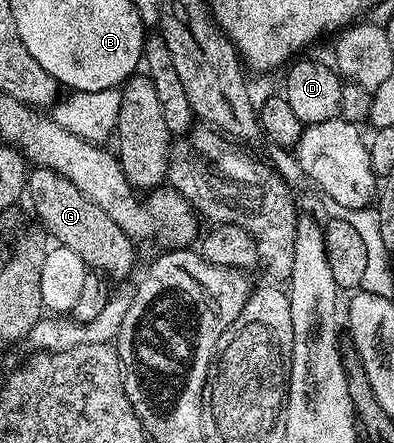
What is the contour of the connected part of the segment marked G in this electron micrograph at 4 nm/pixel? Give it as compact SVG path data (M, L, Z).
M33 167L28 173L26 200L32 203L34 216L36 211L37 218L44 223L43 231L48 231L59 247L74 250L89 269L104 273L112 282L124 280L131 274L137 248L132 237L125 234L106 210L90 202L70 178L60 176L50 168Z

